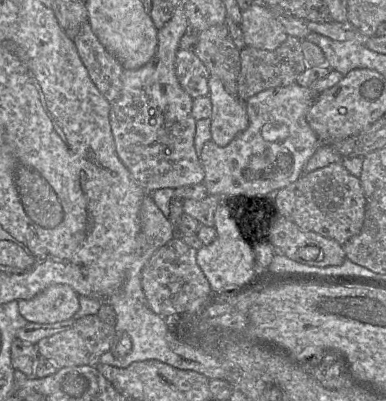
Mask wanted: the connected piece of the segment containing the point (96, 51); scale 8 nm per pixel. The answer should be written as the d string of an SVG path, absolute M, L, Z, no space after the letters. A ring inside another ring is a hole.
M88 22L72 41L92 82L106 100L114 104L121 94L123 66L99 42Z

